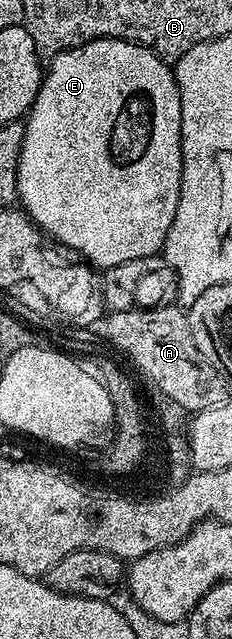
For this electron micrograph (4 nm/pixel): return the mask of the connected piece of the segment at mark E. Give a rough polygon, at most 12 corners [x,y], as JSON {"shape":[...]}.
{"shape":[[55,54],[19,204],[101,270],[157,256],[182,187],[175,72]]}

